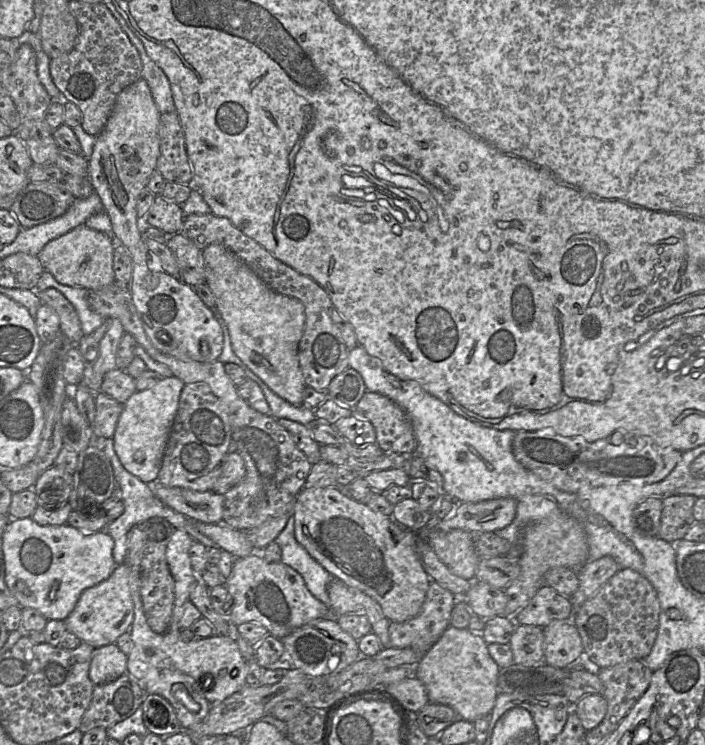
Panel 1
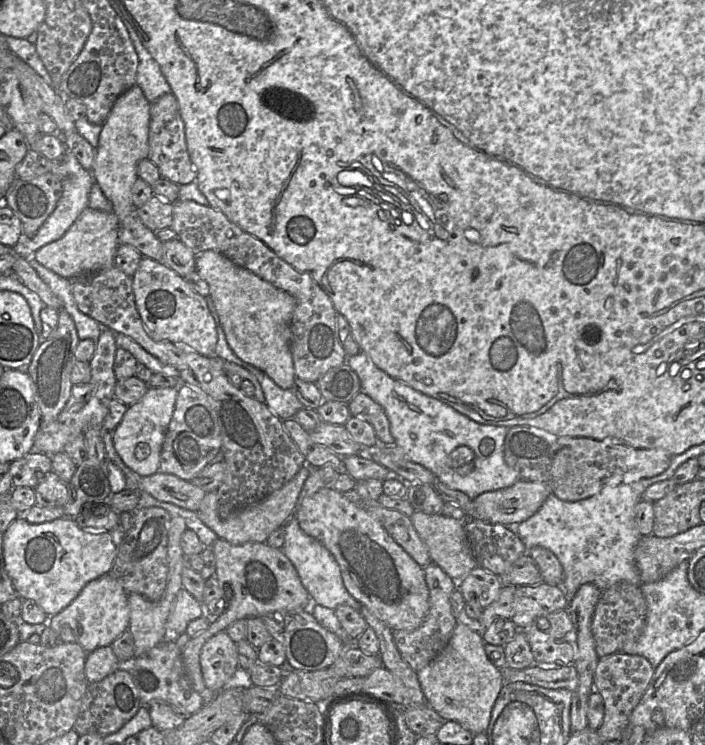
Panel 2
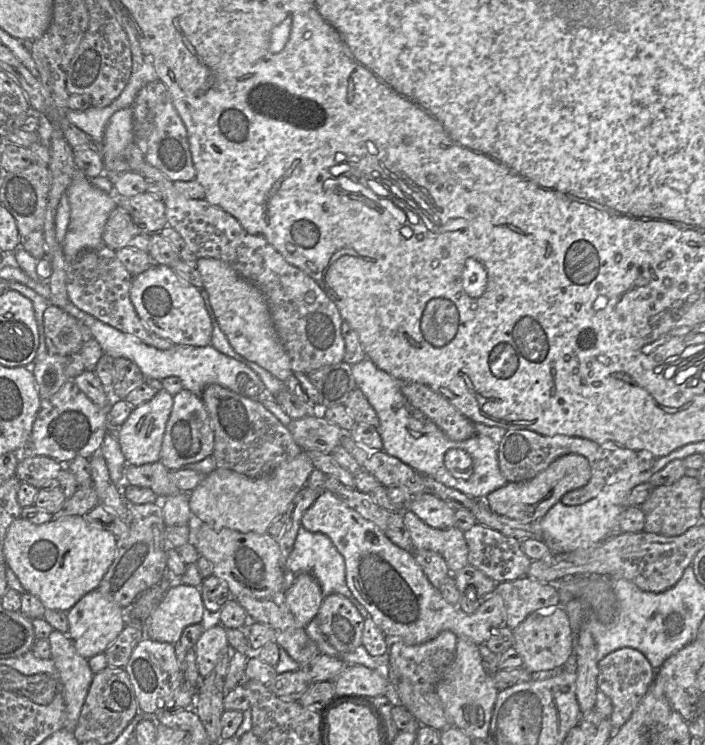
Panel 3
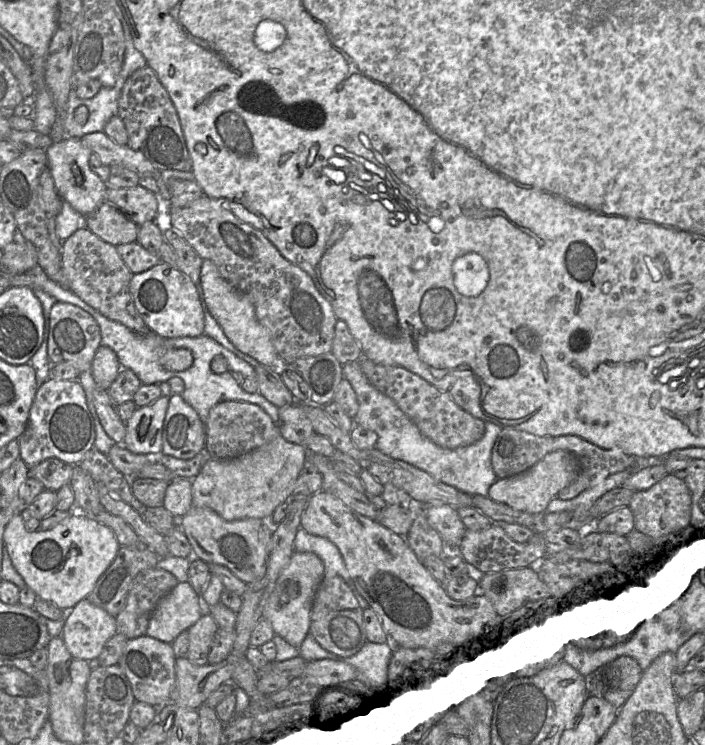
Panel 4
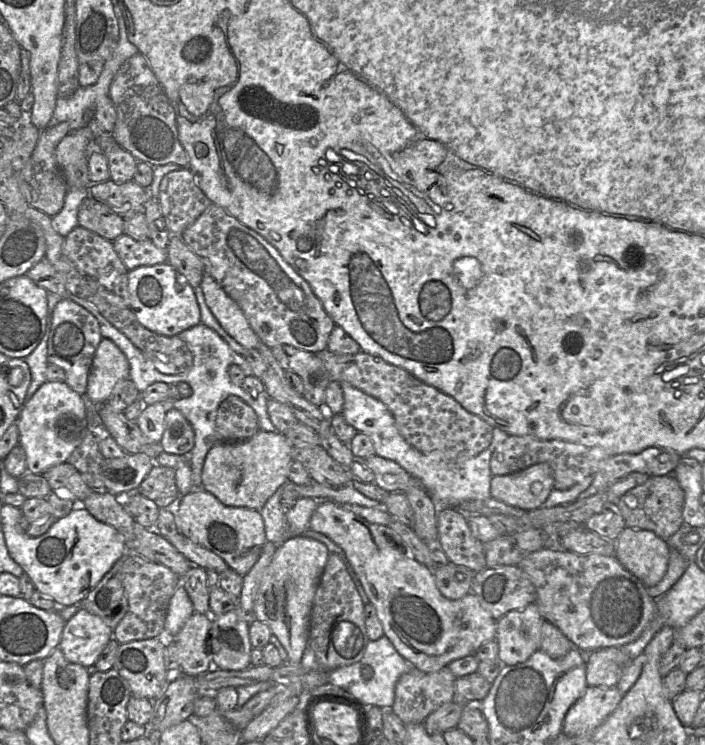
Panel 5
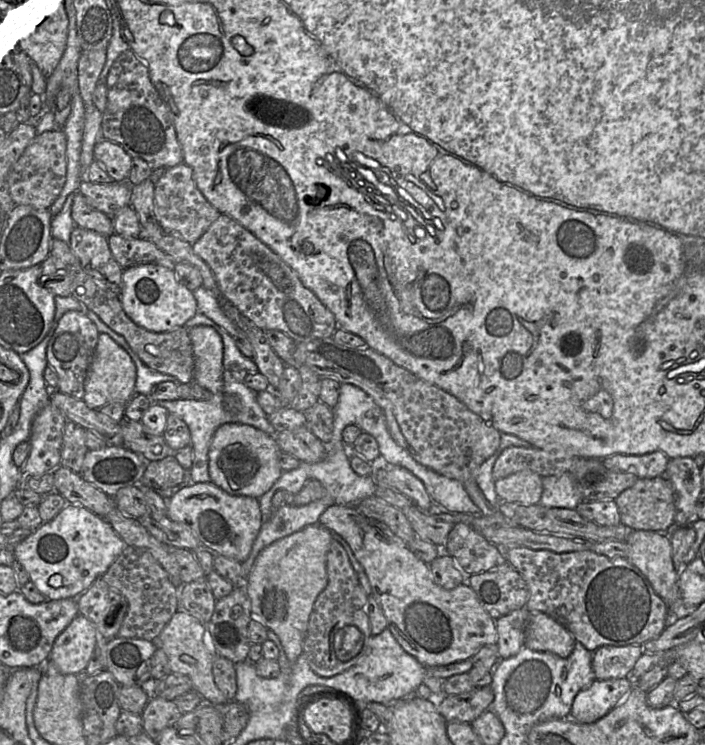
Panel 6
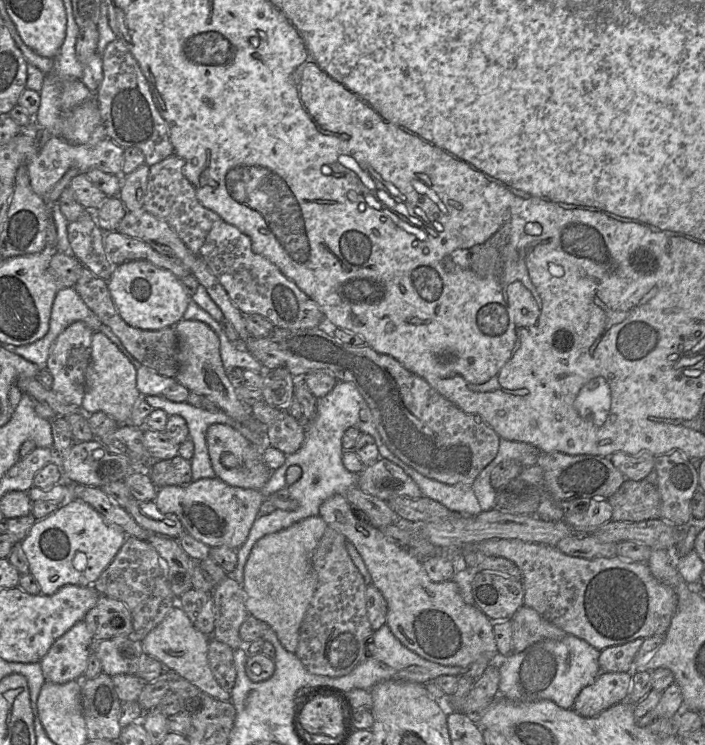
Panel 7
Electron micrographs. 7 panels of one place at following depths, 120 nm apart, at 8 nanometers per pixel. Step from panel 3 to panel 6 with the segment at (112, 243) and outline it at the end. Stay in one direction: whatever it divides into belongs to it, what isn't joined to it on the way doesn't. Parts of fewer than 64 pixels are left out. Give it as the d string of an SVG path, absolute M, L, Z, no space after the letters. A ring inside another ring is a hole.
M79 191L75 192L71 214L78 227L96 231L105 237L115 233L113 217L92 207Z

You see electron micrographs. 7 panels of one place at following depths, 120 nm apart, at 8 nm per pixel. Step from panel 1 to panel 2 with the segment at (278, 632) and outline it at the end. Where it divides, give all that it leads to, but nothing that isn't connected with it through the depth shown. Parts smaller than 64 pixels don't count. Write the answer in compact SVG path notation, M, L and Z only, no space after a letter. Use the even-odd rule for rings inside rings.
M218 538L212 545L215 556L215 575L220 583L230 583L233 597L228 609L211 623L206 631L190 638L182 651L183 665L188 679L195 691L207 700L213 699L214 693L206 688L200 666L200 652L205 642L215 634L225 631L229 625L239 619L263 617L271 612L282 609L309 609L311 597L304 588L299 575L285 556L282 549L273 548L266 542L247 542L233 545Z

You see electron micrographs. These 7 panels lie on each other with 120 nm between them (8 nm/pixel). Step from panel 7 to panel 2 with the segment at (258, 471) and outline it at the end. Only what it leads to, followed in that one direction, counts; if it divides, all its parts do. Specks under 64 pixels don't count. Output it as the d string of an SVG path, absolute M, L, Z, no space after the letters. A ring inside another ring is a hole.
M308 464L304 465L282 488L270 493L257 503L232 512L227 518L221 518L219 515L217 492L207 492L199 506L197 515L206 526L217 534L218 538L233 545L241 545L247 542L264 543L273 531L285 525L288 519L295 515L300 493L311 468L314 467L310 467Z

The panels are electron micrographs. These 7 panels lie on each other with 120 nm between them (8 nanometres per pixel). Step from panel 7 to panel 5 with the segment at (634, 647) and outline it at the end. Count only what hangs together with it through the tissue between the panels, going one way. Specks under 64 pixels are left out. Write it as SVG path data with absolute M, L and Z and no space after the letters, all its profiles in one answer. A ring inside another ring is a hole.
M615 646L588 653L586 655L588 686L616 686L630 661L630 658Z

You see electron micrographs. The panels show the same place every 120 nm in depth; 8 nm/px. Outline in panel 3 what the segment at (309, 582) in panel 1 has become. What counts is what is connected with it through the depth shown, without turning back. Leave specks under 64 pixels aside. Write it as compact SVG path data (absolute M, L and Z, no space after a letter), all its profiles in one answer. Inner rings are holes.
M300 526L293 550L287 561L286 569L295 575L306 573L312 575L319 583L323 597L342 594L358 609L363 617L369 616L366 608L354 597L346 582L346 568L343 556L338 552L328 536L320 532L310 532Z

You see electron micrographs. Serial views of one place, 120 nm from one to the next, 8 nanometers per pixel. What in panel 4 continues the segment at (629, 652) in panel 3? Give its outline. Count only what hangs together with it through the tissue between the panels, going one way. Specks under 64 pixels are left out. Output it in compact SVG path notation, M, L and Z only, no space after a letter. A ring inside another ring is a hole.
M622 655L600 669L599 676L607 690L633 692L642 675L635 659Z

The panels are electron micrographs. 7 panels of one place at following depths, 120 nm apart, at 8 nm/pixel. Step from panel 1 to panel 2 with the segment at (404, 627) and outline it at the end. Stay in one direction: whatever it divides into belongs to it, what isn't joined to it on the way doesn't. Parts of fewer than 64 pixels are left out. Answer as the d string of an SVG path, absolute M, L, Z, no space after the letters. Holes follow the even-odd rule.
M433 562L425 567L425 575L429 589L429 612L424 622L414 631L392 631L398 651L415 672L426 667L445 648L458 623L451 607L451 594L458 588L458 582L450 578L441 567Z

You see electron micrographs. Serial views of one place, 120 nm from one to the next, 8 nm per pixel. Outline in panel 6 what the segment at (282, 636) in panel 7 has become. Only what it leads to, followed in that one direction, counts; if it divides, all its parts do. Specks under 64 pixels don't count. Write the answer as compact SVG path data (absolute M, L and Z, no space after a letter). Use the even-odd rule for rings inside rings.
M319 523L306 526L263 548L243 583L243 589L250 600L252 619L257 619L278 636L290 663L295 663L303 652L303 643L314 603L317 596L327 586L326 557L331 542L330 529Z

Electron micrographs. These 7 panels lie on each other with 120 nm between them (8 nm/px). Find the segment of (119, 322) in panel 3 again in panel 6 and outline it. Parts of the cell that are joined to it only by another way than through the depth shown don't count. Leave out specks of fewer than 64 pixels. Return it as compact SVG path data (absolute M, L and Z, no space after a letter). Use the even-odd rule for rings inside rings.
M75 226L69 245L86 273L117 295L121 294L124 269L112 254L108 237L96 231Z

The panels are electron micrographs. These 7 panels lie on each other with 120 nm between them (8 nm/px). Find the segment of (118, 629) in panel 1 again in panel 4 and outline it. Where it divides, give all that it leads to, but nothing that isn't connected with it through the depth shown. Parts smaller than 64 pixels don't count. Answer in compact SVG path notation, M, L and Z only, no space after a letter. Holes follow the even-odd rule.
M87 599L78 602L64 622L61 638L70 654L81 660L98 658L105 644L117 633L116 618Z

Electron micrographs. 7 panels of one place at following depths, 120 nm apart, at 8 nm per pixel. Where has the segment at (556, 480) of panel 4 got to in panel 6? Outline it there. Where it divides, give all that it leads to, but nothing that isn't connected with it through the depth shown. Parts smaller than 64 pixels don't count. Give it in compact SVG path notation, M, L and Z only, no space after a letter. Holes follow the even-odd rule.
M528 470L498 479L494 486L501 501L524 506L539 504L543 492L542 477Z

